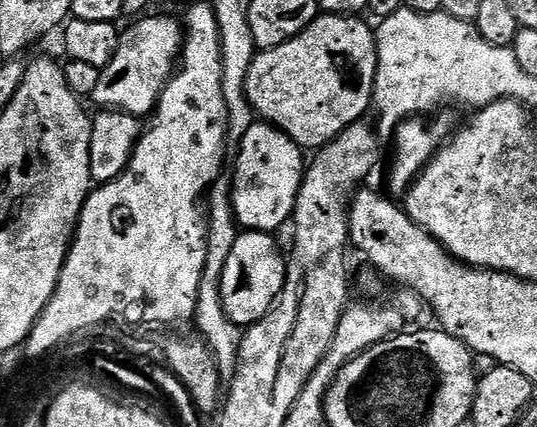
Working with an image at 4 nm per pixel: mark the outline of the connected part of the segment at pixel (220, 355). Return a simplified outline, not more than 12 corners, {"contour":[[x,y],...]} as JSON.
{"contour":[[230,183],[208,192],[206,268],[193,322],[223,380],[243,332],[222,307],[222,270],[240,228]]}

